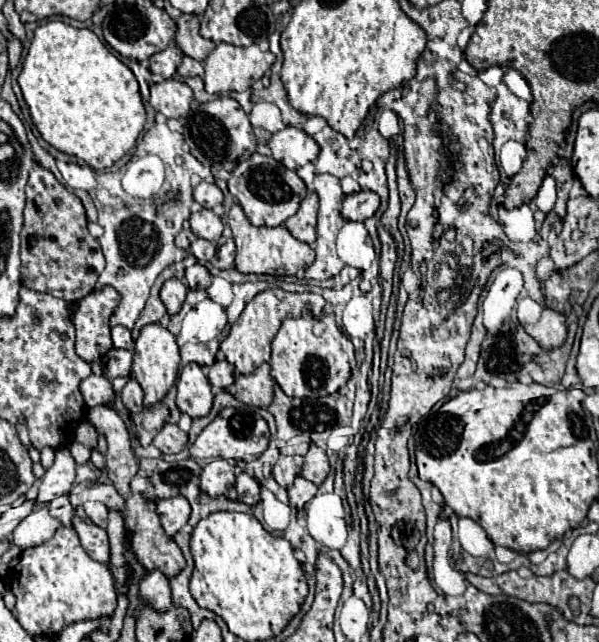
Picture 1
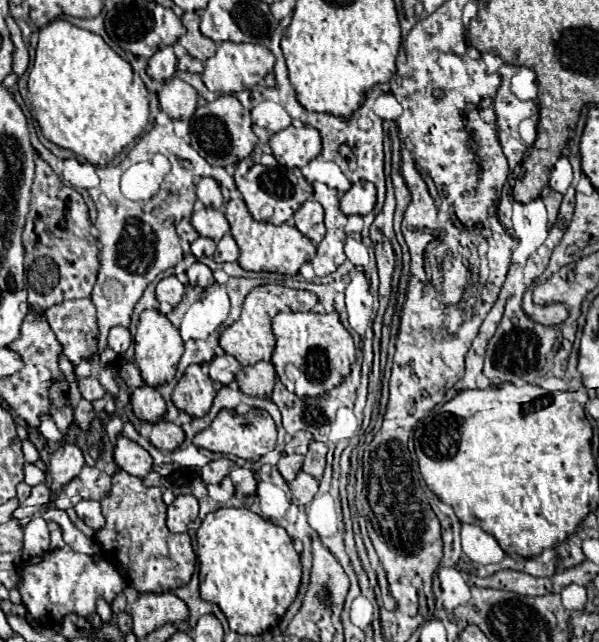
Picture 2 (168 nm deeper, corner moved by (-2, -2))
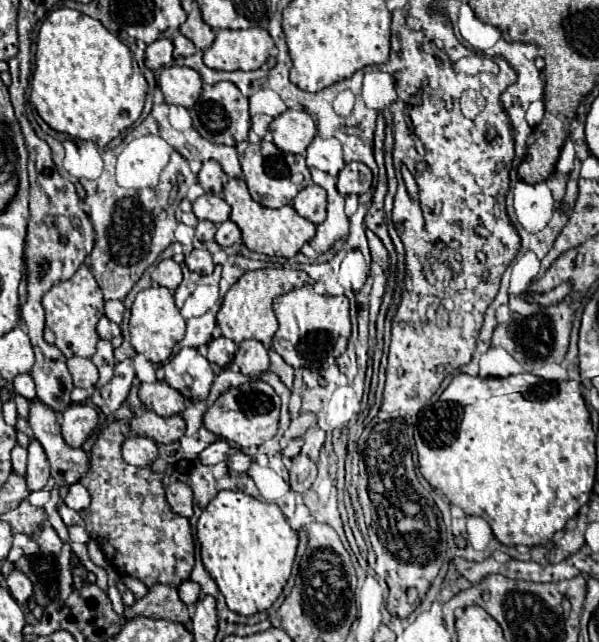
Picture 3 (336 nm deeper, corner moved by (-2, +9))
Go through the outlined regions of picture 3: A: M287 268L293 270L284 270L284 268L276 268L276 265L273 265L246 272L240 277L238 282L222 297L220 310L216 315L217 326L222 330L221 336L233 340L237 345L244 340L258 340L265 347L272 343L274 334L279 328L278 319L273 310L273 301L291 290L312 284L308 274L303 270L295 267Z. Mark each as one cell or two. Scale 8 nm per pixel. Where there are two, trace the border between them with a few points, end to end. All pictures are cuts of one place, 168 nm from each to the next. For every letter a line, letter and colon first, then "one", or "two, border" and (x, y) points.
A: one

